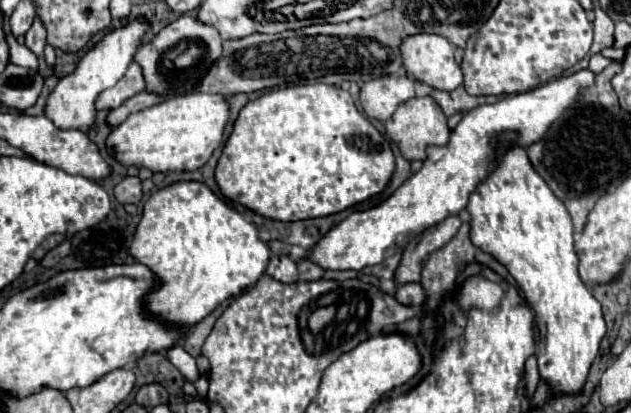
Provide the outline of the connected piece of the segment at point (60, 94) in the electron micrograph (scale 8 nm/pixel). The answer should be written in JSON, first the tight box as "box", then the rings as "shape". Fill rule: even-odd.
{"box":[43,17,151,131],"shape":[[[137,17],[131,23],[113,29],[109,33],[105,33],[101,37],[101,41],[97,41],[93,45],[93,49],[89,49],[81,61],[77,63],[75,71],[61,77],[57,87],[49,93],[47,103],[45,103],[45,111],[43,115],[47,119],[51,119],[55,123],[57,129],[77,129],[77,131],[89,131],[95,127],[97,121],[97,97],[101,91],[105,91],[107,87],[113,87],[127,71],[127,67],[135,61],[135,53],[139,51],[145,33],[151,29],[149,21],[145,17]]]}

